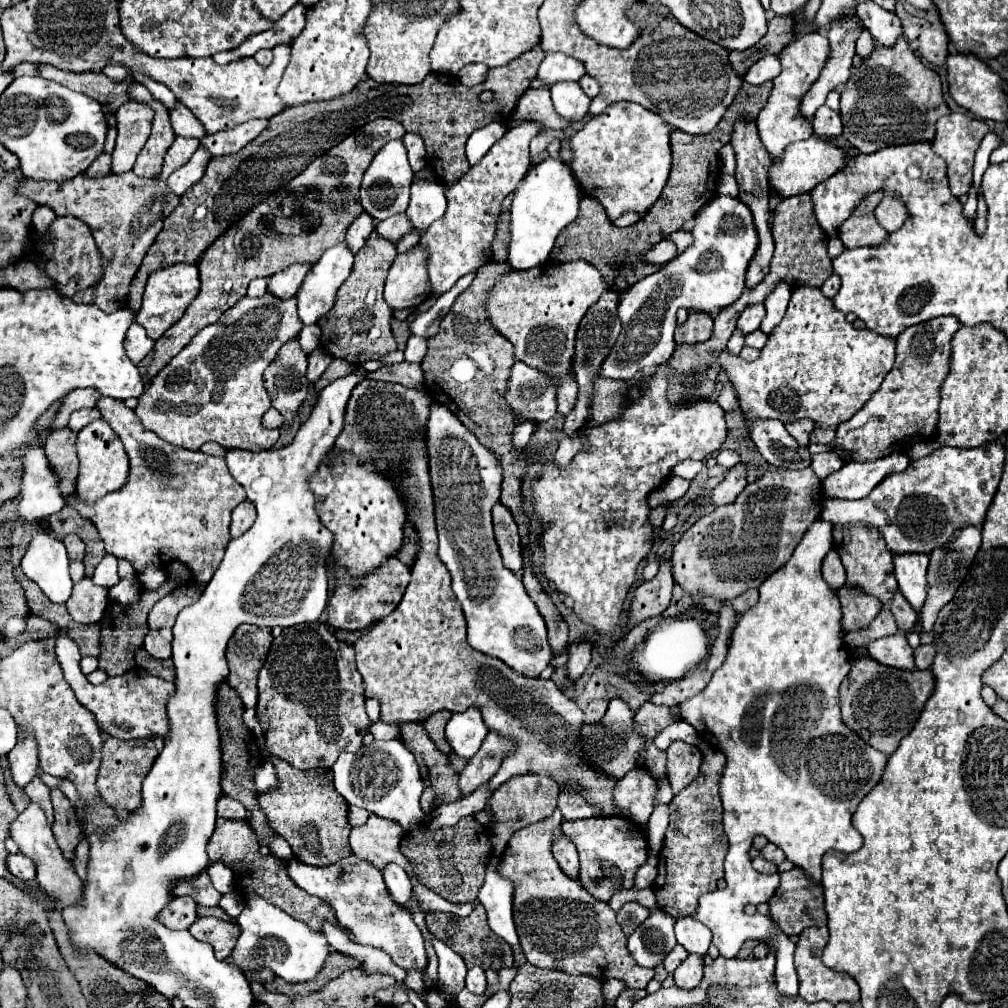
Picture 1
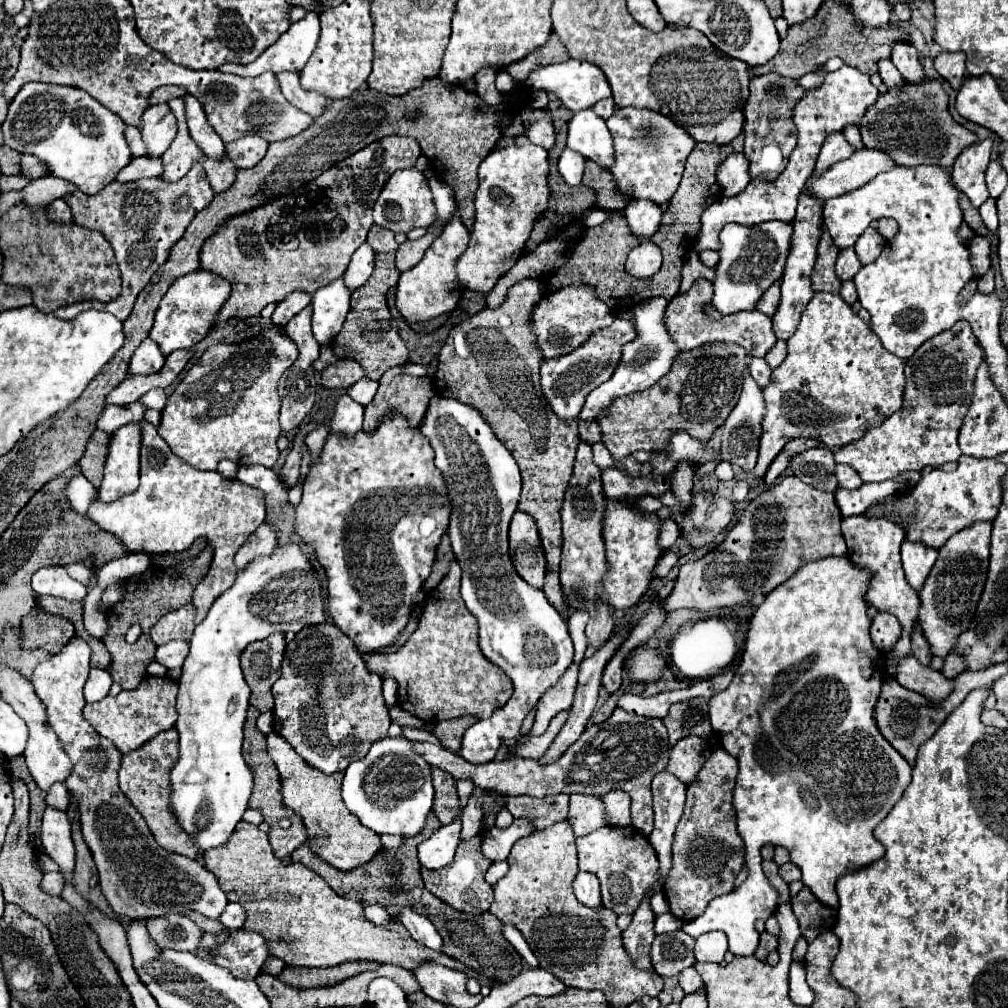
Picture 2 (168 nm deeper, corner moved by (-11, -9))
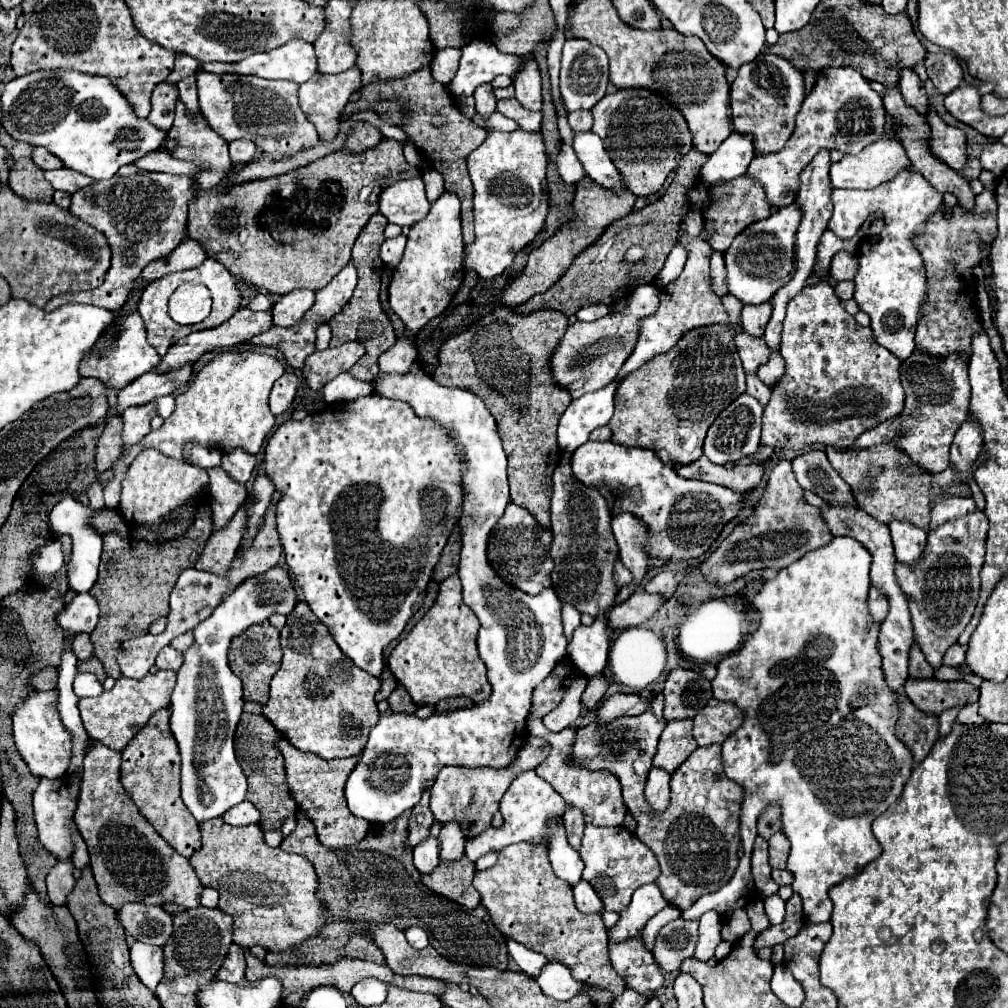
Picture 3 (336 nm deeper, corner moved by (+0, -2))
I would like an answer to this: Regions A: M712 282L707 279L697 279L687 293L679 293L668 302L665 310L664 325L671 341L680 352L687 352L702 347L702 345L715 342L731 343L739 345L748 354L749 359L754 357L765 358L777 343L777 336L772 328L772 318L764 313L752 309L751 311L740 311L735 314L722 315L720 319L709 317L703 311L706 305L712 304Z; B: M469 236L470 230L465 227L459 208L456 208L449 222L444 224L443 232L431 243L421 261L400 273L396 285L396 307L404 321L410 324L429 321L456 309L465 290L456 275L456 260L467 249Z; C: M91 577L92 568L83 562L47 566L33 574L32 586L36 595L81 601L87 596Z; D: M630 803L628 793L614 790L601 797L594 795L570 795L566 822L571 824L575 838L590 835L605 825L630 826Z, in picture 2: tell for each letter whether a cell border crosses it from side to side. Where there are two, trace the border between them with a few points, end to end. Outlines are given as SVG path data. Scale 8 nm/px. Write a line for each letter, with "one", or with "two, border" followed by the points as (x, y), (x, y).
A: one
B: one
C: two, border (66, 566), (66, 571), (73, 578), (87, 586)
D: two, border (599, 797), (605, 808), (607, 823)

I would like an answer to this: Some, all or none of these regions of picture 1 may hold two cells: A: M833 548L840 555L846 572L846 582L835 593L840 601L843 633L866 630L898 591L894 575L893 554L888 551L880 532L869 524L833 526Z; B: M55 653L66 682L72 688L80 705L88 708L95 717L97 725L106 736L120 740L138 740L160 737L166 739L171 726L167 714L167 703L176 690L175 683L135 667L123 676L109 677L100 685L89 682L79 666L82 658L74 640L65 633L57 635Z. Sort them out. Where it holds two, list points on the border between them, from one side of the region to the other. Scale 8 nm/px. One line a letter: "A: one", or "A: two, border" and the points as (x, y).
A: two, border (845, 585), (860, 587), (883, 604)
B: one

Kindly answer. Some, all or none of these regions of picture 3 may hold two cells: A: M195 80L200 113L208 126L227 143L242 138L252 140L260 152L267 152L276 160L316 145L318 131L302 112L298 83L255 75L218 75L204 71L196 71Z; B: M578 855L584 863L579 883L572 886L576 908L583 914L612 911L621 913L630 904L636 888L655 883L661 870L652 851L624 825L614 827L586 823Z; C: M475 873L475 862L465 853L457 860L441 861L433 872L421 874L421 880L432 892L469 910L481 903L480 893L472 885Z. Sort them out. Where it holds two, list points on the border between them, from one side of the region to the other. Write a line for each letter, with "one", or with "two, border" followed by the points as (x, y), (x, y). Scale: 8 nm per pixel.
A: one
B: two, border (581, 879), (583, 878), (594, 890), (604, 910)
C: one

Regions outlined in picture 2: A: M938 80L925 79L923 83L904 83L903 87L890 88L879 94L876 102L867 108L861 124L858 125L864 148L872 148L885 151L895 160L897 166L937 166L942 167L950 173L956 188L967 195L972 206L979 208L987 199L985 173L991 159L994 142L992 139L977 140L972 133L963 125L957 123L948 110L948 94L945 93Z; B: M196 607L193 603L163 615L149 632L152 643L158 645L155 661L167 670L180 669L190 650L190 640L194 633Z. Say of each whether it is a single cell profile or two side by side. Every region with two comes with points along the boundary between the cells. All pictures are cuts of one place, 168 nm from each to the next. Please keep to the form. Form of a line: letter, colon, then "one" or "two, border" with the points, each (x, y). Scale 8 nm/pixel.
A: two, border (978, 141), (967, 146), (958, 155), (951, 167), (950, 173)
B: two, border (189, 642), (183, 639), (173, 639), (158, 646)

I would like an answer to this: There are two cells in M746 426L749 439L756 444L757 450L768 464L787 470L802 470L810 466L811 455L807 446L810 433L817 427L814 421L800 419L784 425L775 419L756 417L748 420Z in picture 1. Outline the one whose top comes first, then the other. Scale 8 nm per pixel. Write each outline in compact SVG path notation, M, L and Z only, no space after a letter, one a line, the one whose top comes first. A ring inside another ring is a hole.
M756 417L748 420L746 426L749 439L768 464L787 470L802 470L810 466L810 451L799 446L782 422Z
M800 419L799 421L789 422L785 424L785 428L790 436L799 443L800 447L807 447L809 445L810 433L815 430L817 424L810 419Z

